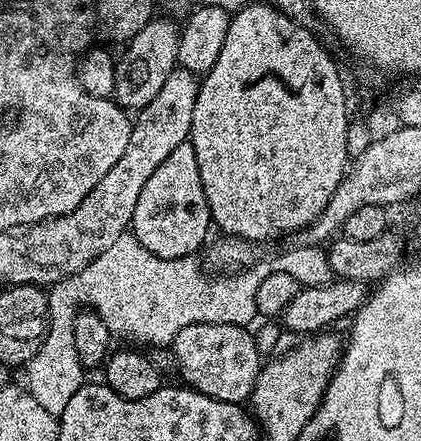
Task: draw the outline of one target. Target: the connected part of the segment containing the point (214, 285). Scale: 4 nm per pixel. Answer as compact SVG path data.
M128 233L117 237L105 253L101 253L85 269L81 269L76 275L54 284L47 291L49 301L49 317L51 323L47 326L47 336L37 349L37 353L25 364L27 371L27 383L25 390L37 401L37 405L49 409L56 417L69 405L69 397L77 393L77 389L85 382L85 368L80 365L77 357L77 349L73 349L73 323L75 316L80 314L81 309L96 311L109 325L112 336L123 339L132 339L132 344L148 343L151 347L166 348L185 329L185 325L201 324L225 324L237 325L238 327L250 326L251 321L258 318L256 296L258 288L266 277L271 273L288 272L292 279L295 279L300 288L317 288L318 285L327 285L334 282L332 266L329 265L327 250L324 246L292 246L293 249L281 253L269 261L256 260L245 268L236 270L234 273L227 273L225 277L211 277L207 271L198 263L195 255L186 255L180 259L166 259L157 257L145 249L136 241L134 234Z

